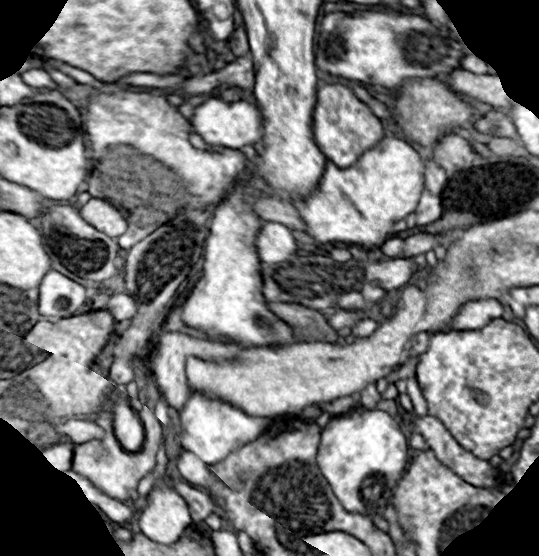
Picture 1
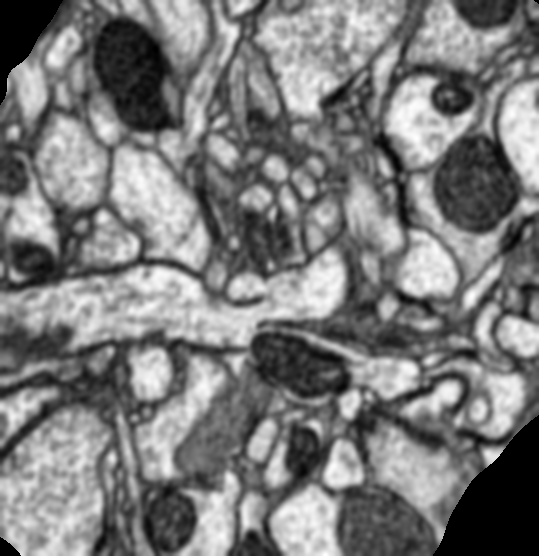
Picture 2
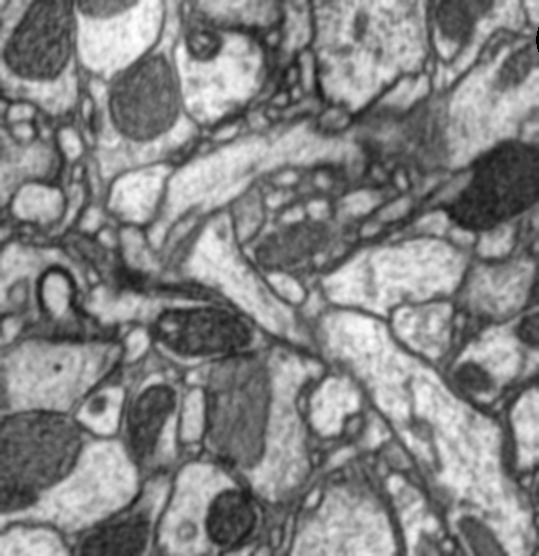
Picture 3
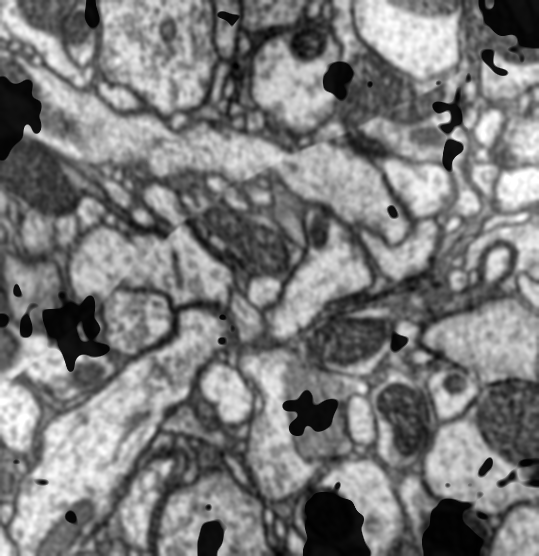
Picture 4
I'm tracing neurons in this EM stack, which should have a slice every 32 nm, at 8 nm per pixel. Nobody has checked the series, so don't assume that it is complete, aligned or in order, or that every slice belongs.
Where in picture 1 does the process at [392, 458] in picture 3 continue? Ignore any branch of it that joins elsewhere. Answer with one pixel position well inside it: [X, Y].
[238, 44]

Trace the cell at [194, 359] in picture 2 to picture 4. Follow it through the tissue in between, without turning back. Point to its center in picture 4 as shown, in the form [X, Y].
[277, 469]

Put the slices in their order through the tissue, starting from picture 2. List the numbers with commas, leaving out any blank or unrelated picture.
2, 3, 1, 4

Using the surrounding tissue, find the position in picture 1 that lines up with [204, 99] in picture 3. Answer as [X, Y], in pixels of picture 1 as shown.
[341, 447]

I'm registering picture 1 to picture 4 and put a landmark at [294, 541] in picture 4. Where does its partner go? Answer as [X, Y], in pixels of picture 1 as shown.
[41, 78]

